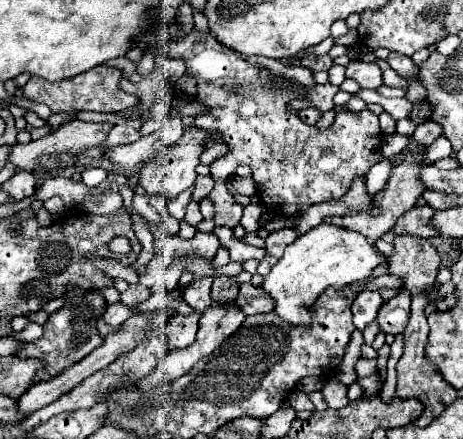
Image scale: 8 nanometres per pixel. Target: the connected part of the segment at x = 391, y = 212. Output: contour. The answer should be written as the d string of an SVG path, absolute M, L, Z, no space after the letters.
M409 147L403 151L403 157L391 157L391 163L397 165L397 167L393 169L393 173L391 173L387 185L385 185L377 195L371 197L371 205L375 207L375 215L373 215L371 211L367 211L367 213L363 213L363 211L351 211L351 213L345 215L345 217L339 217L339 215L337 215L337 217L325 217L325 223L333 223L333 225L337 225L337 227L353 229L353 231L365 235L371 245L375 245L375 241L377 241L381 235L385 235L385 233L395 225L395 221L397 221L405 211L409 211L409 209L415 205L415 201L417 201L417 199L421 197L421 193L425 191L425 187L421 185L421 181L417 181L417 173L419 173L419 163L421 163L421 159L423 159L423 153L413 151L413 149L409 149Z

